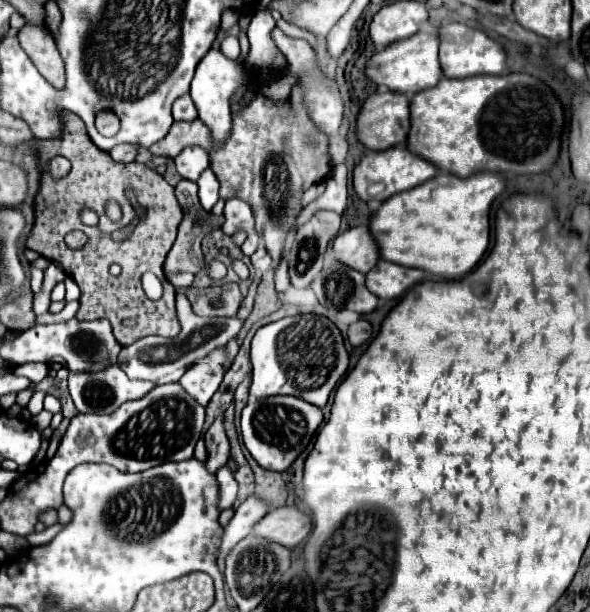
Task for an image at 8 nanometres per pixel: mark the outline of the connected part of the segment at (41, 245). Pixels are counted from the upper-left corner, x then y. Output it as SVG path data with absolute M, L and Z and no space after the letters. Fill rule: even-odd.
M67 111L59 113L61 117L61 135L55 139L41 139L37 141L37 153L39 153L39 165L41 169L47 165L47 161L55 155L63 155L71 161L71 173L59 181L53 181L51 177L41 177L39 187L39 213L35 213L33 229L25 241L25 245L33 251L37 251L41 257L59 263L65 273L79 285L81 289L81 307L77 311L79 321L95 321L95 319L109 319L113 325L113 335L121 345L131 345L141 337L147 335L161 335L161 337L175 337L179 333L179 321L175 315L175 287L165 279L163 275L163 261L173 247L177 239L177 229L185 217L177 197L175 189L153 169L141 163L115 163L109 153L95 147L95 143L89 139L83 121ZM125 191L133 191L139 199L139 205L145 207L145 219L143 223L135 225L135 231L123 239L113 241L109 239L111 231L119 231L131 223L131 201L125 197ZM115 199L119 201L123 209L123 219L119 223L111 223L105 217L105 201ZM91 209L99 215L99 225L89 227L81 221L81 211ZM69 231L83 231L89 239L99 239L93 243L87 243L81 249L71 249L65 245L65 235ZM117 263L121 265L121 275L113 277L109 273L109 267ZM145 271L151 271L159 277L163 283L163 297L157 301L151 301L143 287L141 277ZM123 319L135 319L137 325L133 329L123 327Z

